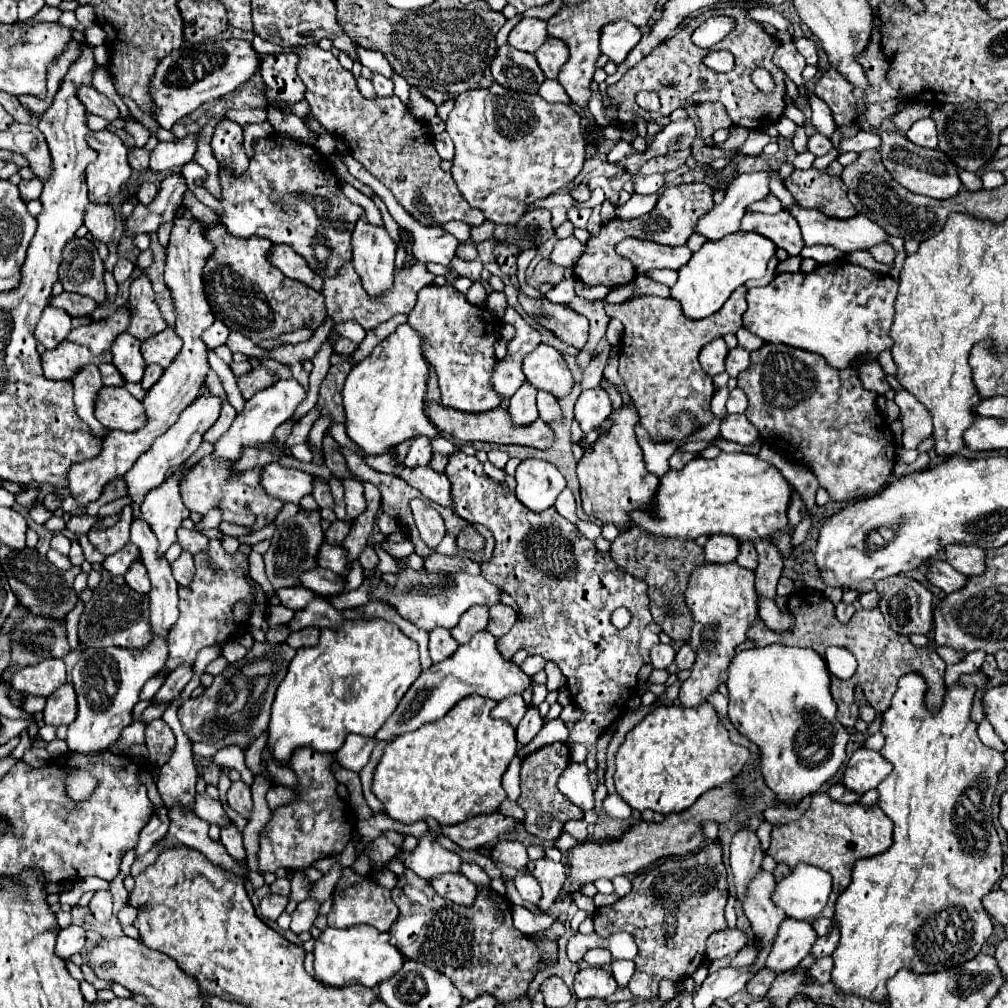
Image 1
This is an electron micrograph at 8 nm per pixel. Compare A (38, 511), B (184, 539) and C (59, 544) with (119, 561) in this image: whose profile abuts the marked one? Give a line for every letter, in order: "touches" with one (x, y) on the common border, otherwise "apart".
A: apart
B: apart
C: apart

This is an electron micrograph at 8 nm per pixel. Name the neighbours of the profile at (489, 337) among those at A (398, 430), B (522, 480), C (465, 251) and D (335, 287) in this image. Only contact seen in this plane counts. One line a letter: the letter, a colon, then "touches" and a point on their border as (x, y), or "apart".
A: touches (420, 343)
B: apart
C: apart
D: touches (417, 295)

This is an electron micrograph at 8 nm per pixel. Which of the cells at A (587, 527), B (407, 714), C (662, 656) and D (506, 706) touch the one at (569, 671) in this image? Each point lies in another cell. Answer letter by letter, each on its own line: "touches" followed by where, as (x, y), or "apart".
A: touches (581, 533)
B: touches (499, 652)
C: touches (650, 650)
D: apart

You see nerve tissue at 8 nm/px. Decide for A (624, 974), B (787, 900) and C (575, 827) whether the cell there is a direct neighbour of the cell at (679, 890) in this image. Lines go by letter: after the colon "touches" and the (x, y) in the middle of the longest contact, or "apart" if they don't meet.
A: touches (632, 974)
B: apart
C: apart

